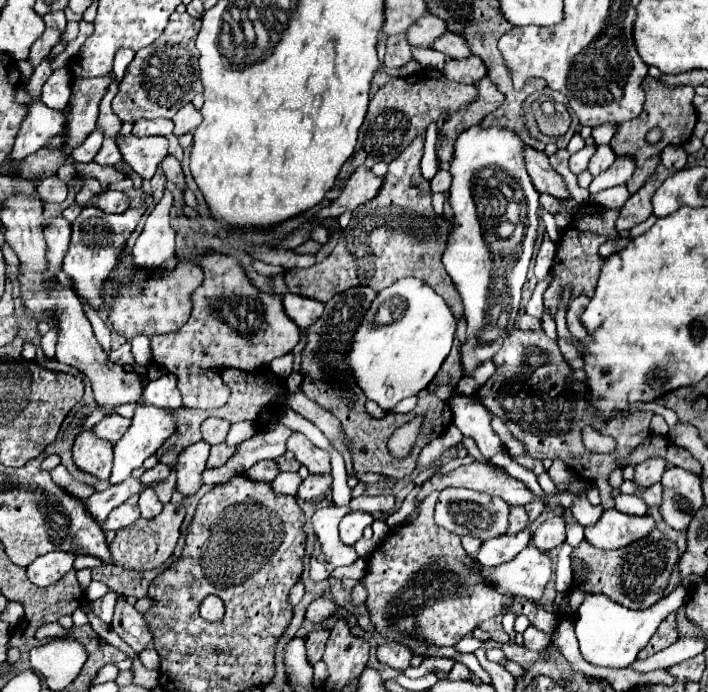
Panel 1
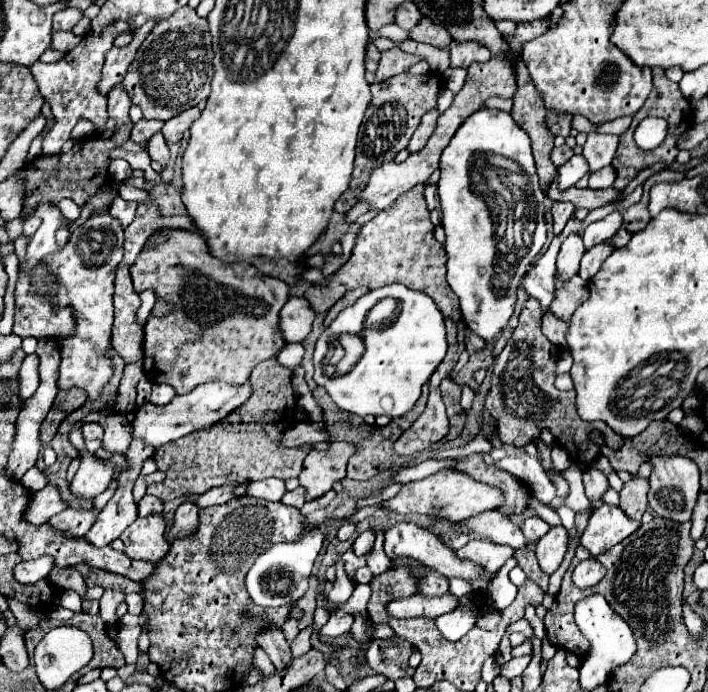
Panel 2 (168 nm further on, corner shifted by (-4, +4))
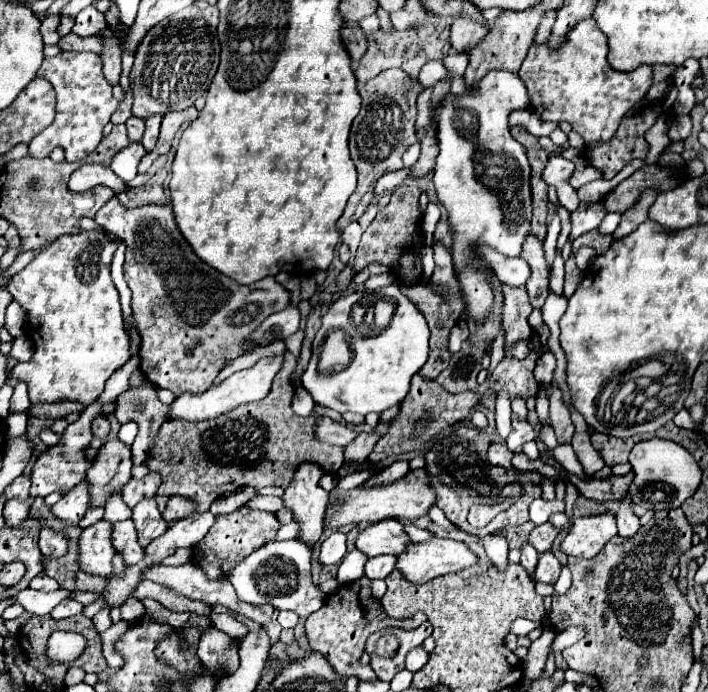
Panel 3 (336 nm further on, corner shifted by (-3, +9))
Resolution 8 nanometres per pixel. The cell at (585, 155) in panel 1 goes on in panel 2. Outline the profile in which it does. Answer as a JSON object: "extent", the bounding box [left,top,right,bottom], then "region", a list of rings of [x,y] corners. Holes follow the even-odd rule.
{"extent":[558,156,590,190],"region":[[[572,156],[564,166],[558,168],[558,188],[560,190],[568,190],[586,172],[590,172],[590,170],[588,170],[588,162],[584,160],[584,156]]]}

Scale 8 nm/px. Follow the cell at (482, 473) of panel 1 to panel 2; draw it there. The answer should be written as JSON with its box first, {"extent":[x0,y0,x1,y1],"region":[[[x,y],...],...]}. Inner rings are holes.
{"extent":[382,470,504,522],"region":[[[440,470],[432,476],[426,476],[422,480],[416,480],[412,484],[404,484],[402,490],[382,502],[382,508],[398,512],[398,514],[424,514],[424,516],[444,516],[446,520],[452,522],[462,522],[470,516],[476,516],[484,510],[492,510],[500,506],[504,500],[504,494],[488,484],[478,484],[464,472],[454,472],[454,470]]]}

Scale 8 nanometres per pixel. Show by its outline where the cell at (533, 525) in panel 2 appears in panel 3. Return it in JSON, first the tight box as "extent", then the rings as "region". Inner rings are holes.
{"extent":[529,523,559,553],"region":[[[551,523],[537,525],[537,527],[529,533],[529,543],[531,543],[539,553],[543,553],[543,551],[551,549],[553,539],[557,537],[557,533],[559,533],[559,531],[557,531]]]}

